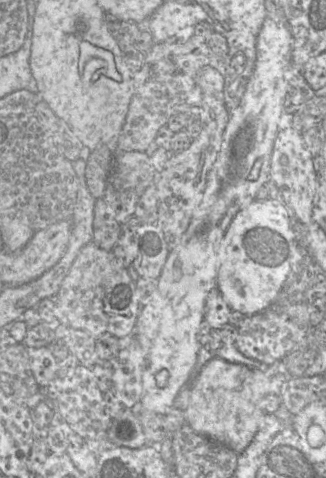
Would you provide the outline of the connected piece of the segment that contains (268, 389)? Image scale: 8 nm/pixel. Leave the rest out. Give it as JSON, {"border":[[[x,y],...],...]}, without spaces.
{"border":[[[215,357],[203,367],[191,388],[189,403],[184,410],[186,424],[202,436],[223,444],[240,454],[252,442],[261,426],[263,417],[266,415],[264,400],[270,394],[280,396],[281,385],[288,378],[288,375],[282,370],[282,361],[267,369],[257,369]]]}

